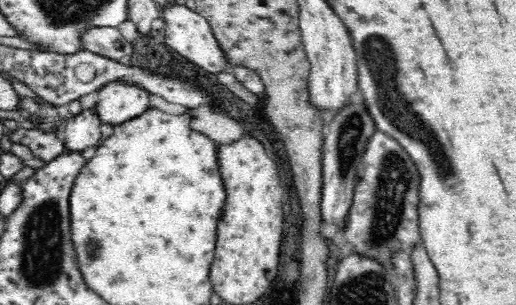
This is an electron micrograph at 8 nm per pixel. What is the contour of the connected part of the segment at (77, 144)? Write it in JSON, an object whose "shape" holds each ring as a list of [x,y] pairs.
{"shape":[[[94,108],[68,118],[60,137],[67,153],[83,153],[92,147],[97,148],[101,140],[101,121]]]}

